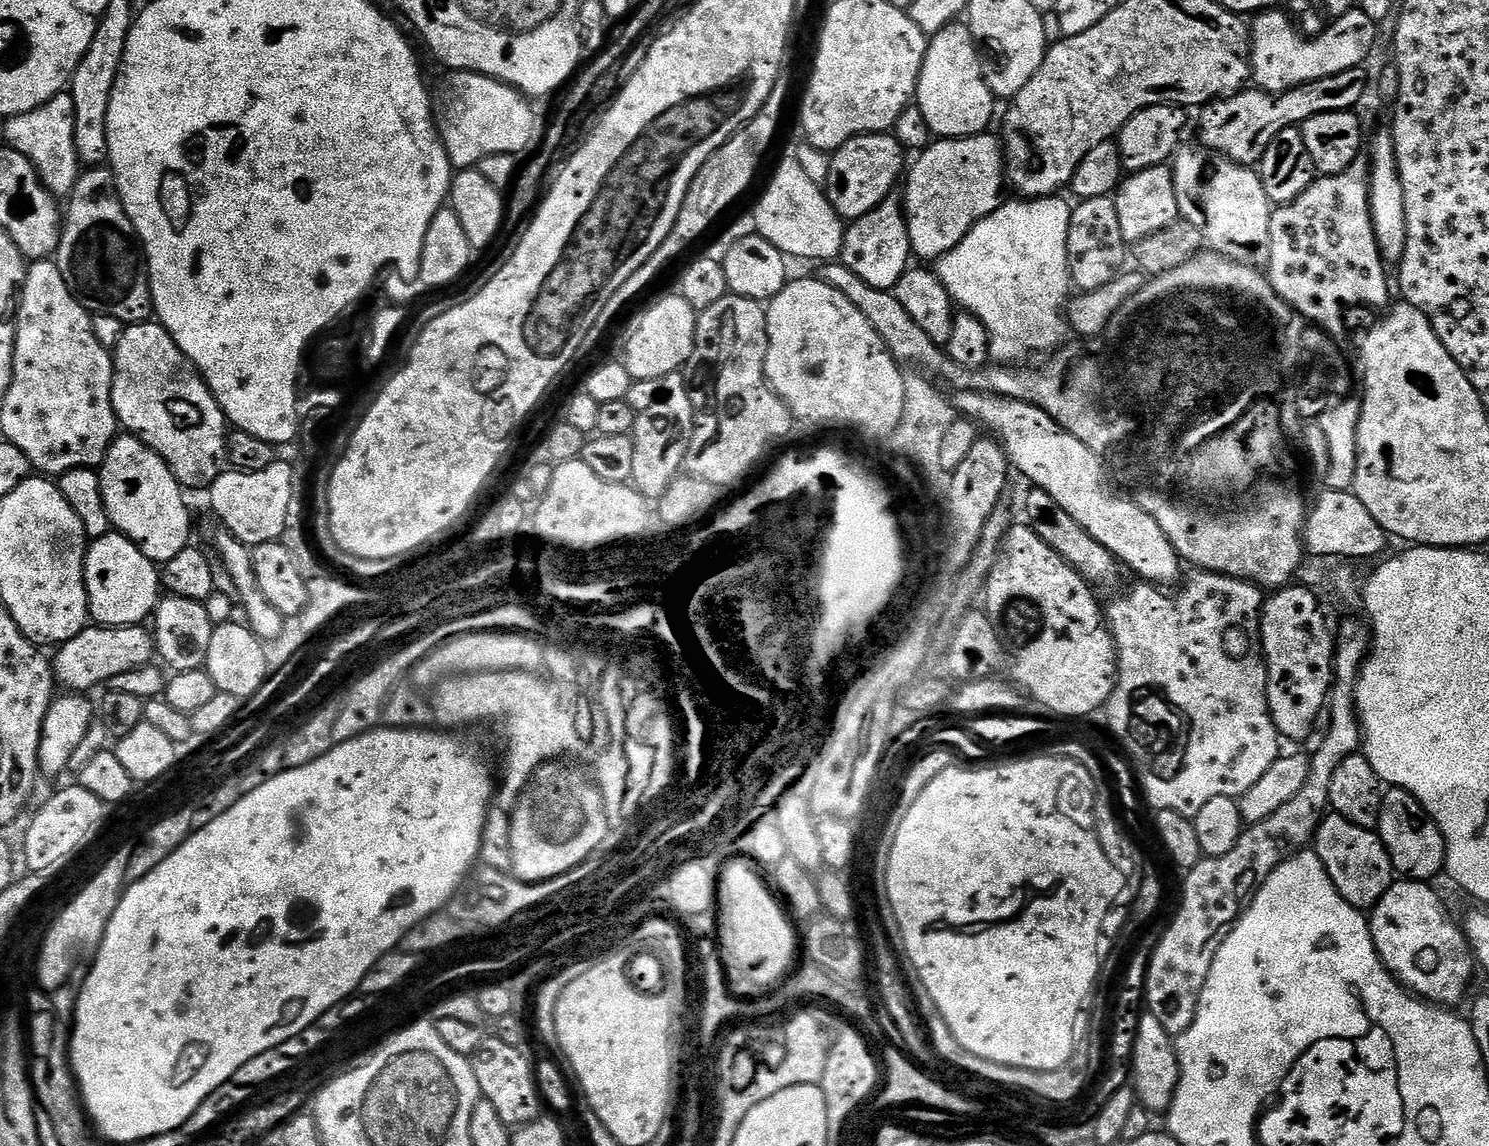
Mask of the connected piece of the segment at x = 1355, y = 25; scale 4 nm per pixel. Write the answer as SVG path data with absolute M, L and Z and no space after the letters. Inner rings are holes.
M1265 10L1250 24L1251 79L1262 92L1289 92L1306 82L1330 78L1351 68L1361 67L1376 44L1378 24L1362 11L1353 10L1335 17L1324 32L1305 38L1287 11Z

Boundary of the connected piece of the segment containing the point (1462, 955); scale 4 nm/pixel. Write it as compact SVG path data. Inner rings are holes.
M1404 878L1399 882L1394 882L1390 885L1386 890L1386 894L1382 894L1382 898L1378 903L1376 903L1376 907L1371 909L1370 927L1372 930L1372 941L1376 947L1376 953L1380 956L1380 961L1382 961L1382 963L1384 963L1384 967L1400 981L1403 987L1407 988L1413 996L1421 1000L1426 1000L1441 1006L1456 1006L1452 1004L1458 1003L1459 1000L1463 998L1464 991L1468 988L1468 960L1470 964L1470 949L1468 946L1468 940L1463 934L1461 925L1459 923L1451 924L1451 922L1448 921L1447 914L1444 913L1444 908L1446 908L1445 901L1441 900L1440 895L1432 889L1431 883Z

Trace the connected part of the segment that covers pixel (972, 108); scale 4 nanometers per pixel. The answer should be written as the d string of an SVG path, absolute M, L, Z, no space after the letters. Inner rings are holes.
M967 23L947 24L938 35L929 39L914 103L922 110L922 118L926 118L926 126L930 126L933 137L963 138L989 131L994 97L984 81L980 54Z

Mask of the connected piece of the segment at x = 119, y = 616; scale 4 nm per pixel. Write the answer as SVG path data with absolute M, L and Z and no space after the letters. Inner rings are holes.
M75 468L63 472L58 483L66 502L78 514L84 535L91 543L84 554L84 581L88 591L88 615L97 625L121 628L131 624L143 625L155 613L162 596L161 569L119 532L110 531L106 506L102 502L100 474L95 468ZM109 532L109 536L104 536Z

